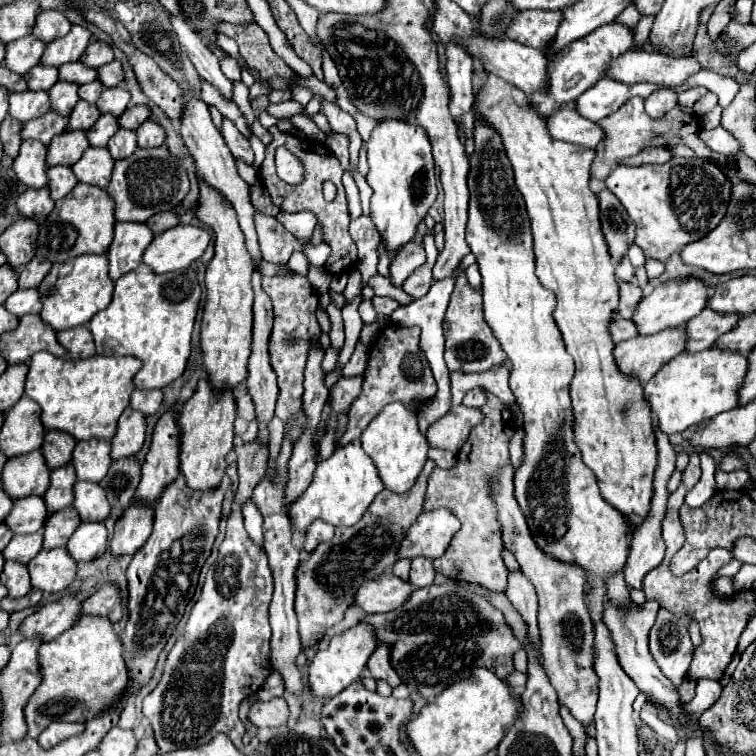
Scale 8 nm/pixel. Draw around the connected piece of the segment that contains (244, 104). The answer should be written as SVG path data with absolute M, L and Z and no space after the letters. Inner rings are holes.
M234 81L234 85L232 85L232 99L238 103L238 107L242 109L242 113L246 115L248 125L252 125L252 121L256 119L256 115L254 115L250 103L248 103L248 87L242 81Z

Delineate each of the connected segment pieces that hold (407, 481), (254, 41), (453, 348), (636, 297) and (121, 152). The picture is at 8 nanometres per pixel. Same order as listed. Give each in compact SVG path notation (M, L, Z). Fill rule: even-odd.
M400 401L390 403L382 409L382 413L364 429L360 443L362 443L362 449L378 465L380 479L384 481L384 487L388 487L394 493L408 491L414 485L416 477L420 475L420 471L428 459L428 441L418 431L416 413L410 411Z
M216 21L216 31L236 39L240 55L244 57L244 61L256 69L260 73L262 79L272 79L272 77L284 77L284 79L292 79L296 73L274 53L274 49L270 47L268 35L266 31L252 23L252 25L232 25L226 21Z
M464 275L456 281L456 289L450 297L450 305L444 317L444 337L446 337L446 365L450 371L464 371L464 373L480 373L490 371L496 365L504 365L508 355L500 347L498 339L494 337L490 325L484 321L482 309L482 293L474 291Z
M620 283L620 317L632 319L644 293L636 283Z
M118 129L114 133L114 137L108 141L106 147L108 147L112 159L116 159L116 161L118 159L126 159L136 149L136 133L134 131L126 131L126 129Z

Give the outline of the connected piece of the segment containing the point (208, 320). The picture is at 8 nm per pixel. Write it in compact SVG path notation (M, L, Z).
M198 175L200 197L194 207L196 219L200 219L208 229L214 231L214 257L206 267L204 285L206 285L206 303L202 315L202 351L204 351L204 365L208 369L208 377L212 385L218 389L224 385L238 385L246 377L248 357L250 357L250 343L252 343L252 257L246 249L244 233L236 221L236 213L232 213L232 203L216 193L208 183L204 183Z

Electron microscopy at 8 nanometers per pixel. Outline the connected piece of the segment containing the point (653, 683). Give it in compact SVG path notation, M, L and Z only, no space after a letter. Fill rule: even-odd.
M604 601L604 613L602 613L602 621L606 625L606 629L610 631L610 637L614 641L614 651L618 657L620 667L628 673L628 677L638 685L640 691L644 691L650 697L650 703L654 707L658 707L660 711L666 711L670 719L674 719L678 723L678 727L684 731L686 737L692 737L692 713L684 707L678 689L674 687L674 683L662 673L662 669L656 665L650 649L648 649L648 633L656 621L658 615L658 603L656 601L646 601L644 605L636 605L630 601L628 609L622 611L618 605L614 605L612 601Z

